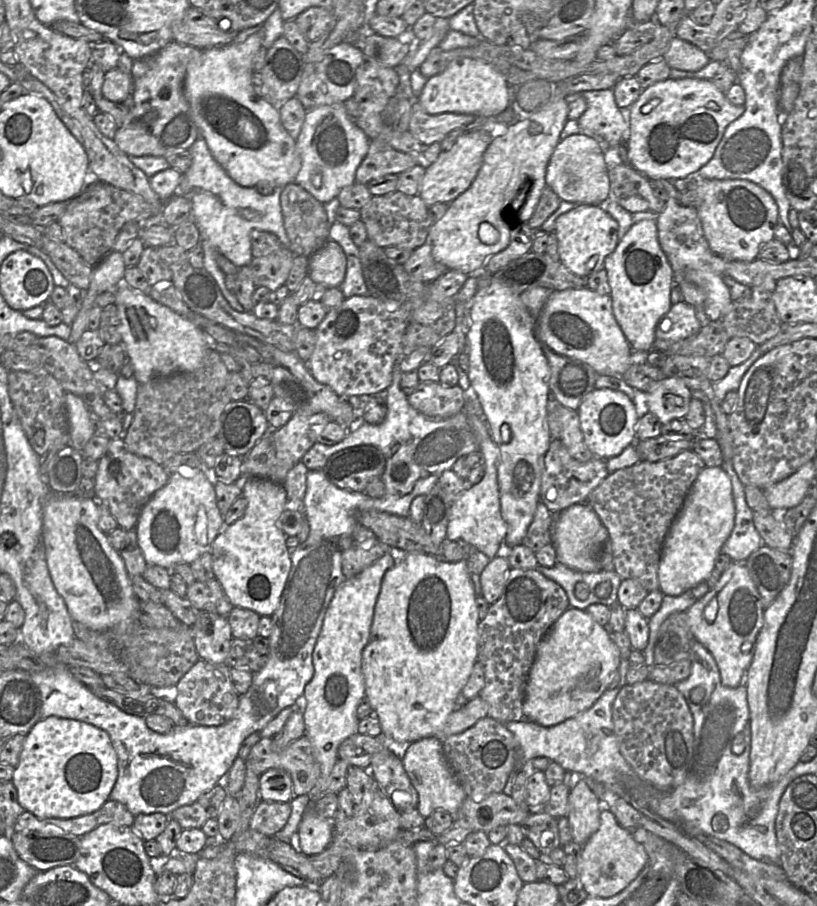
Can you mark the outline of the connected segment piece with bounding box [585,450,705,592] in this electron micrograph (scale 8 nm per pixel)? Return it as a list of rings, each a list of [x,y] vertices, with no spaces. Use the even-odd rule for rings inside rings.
[[[685,450],[656,462],[640,460],[610,473],[587,497],[585,503],[593,508],[608,530],[614,570],[622,580],[634,579],[648,592],[659,589],[658,568],[664,539],[689,489],[704,467],[704,461],[694,450]]]

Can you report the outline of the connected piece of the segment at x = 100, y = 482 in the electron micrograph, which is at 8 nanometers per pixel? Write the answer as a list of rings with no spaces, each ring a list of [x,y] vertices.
[[[123,439],[109,441],[106,453],[98,461],[94,479],[95,498],[105,503],[118,526],[128,531],[136,529],[143,507],[169,480],[169,473],[153,460],[138,456],[126,449]]]

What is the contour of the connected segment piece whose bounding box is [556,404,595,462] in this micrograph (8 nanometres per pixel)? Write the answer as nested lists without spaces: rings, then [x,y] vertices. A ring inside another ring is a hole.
[[[558,404],[556,406],[556,413],[561,424],[560,439],[566,446],[569,454],[581,462],[594,458],[595,455],[585,445],[577,410]]]

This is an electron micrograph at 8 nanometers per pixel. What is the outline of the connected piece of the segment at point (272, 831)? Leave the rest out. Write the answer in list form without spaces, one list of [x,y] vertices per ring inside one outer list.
[[[262,800],[251,817],[250,828],[265,836],[274,836],[286,825],[291,808],[291,802]]]

